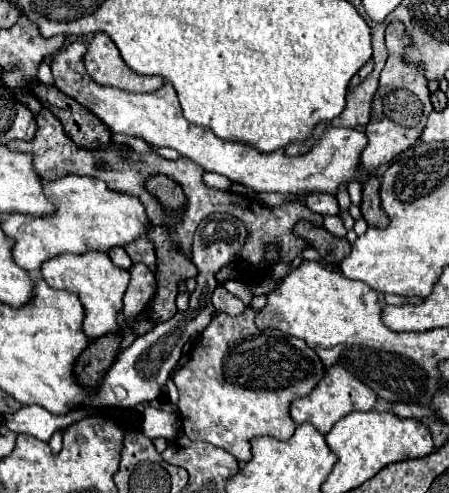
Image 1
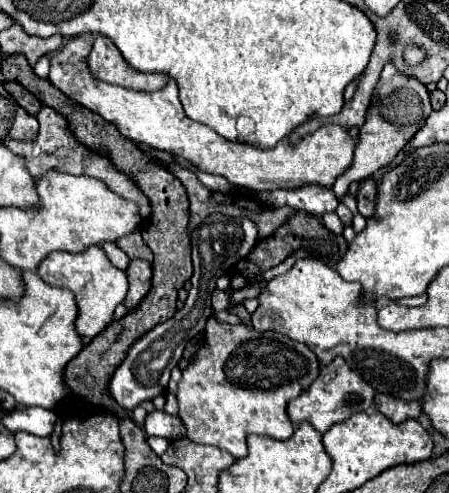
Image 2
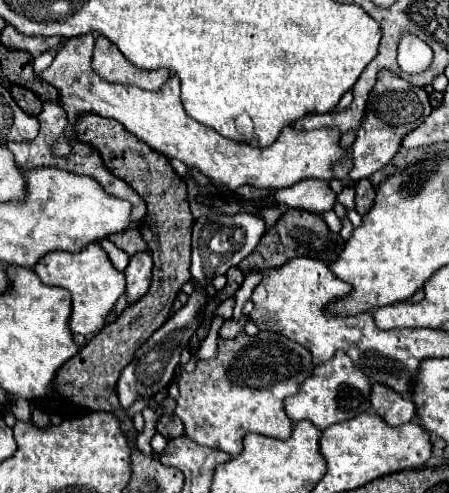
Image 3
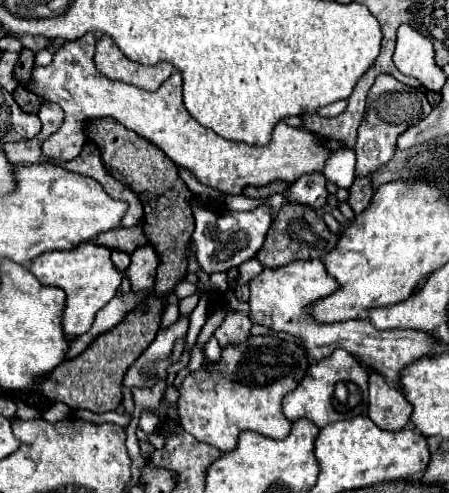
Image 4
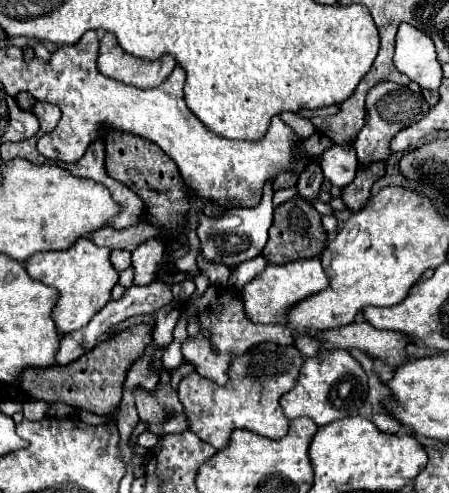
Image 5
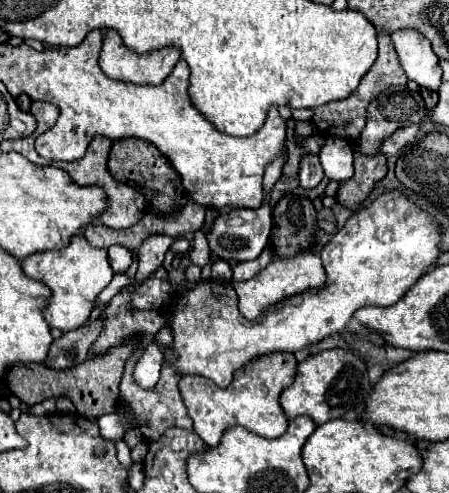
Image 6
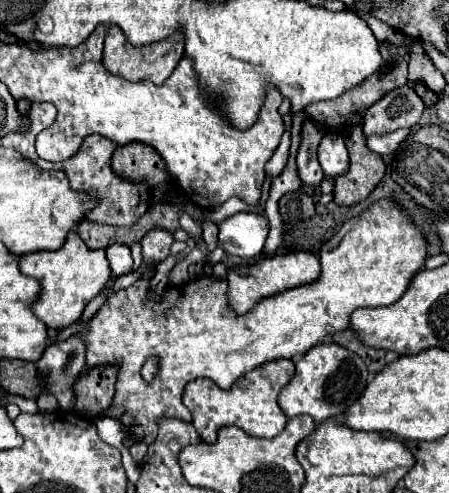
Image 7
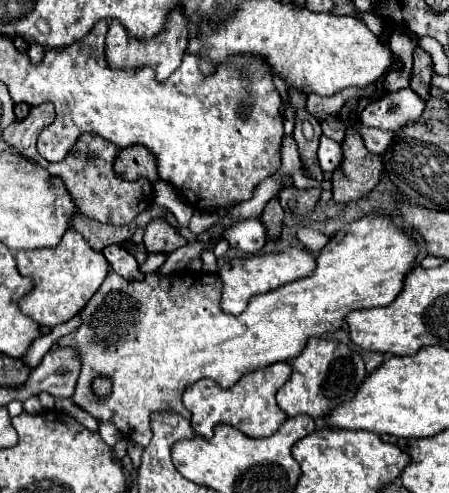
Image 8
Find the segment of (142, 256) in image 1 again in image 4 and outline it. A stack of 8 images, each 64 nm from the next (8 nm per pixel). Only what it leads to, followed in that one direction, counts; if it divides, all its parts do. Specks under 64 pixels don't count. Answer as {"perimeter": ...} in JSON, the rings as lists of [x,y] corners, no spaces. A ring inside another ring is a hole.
{"perimeter":[[[142,226],[114,228],[96,236],[96,242],[102,246],[108,246],[110,250],[122,250],[126,254],[132,254],[138,246],[144,246],[148,242],[148,236],[144,236]]]}

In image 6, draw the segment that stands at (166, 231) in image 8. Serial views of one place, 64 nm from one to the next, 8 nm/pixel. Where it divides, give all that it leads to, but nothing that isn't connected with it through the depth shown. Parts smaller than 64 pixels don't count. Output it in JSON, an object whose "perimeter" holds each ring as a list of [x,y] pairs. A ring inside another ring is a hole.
{"perimeter":[[[156,234],[156,236],[148,236],[148,240],[142,242],[142,246],[138,248],[138,272],[136,272],[136,282],[146,280],[154,270],[158,270],[164,262],[164,256],[170,248],[170,244],[174,242],[172,236],[164,236],[164,234]]]}

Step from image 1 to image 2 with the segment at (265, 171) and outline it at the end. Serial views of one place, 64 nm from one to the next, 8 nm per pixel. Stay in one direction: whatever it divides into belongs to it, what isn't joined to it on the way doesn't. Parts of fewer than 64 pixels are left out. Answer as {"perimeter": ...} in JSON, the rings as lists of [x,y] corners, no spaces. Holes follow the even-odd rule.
{"perimeter":[[[92,34],[76,36],[58,52],[54,52],[50,60],[48,80],[70,100],[76,100],[76,104],[100,114],[108,122],[114,122],[118,130],[134,142],[148,144],[156,150],[170,152],[174,156],[182,156],[202,172],[224,176],[230,184],[252,188],[256,192],[276,188],[298,188],[304,184],[320,184],[330,188],[334,180],[352,164],[356,140],[348,136],[346,128],[340,128],[336,124],[326,124],[314,134],[300,138],[296,144],[292,144],[286,136],[274,148],[262,150],[248,144],[230,142],[220,134],[212,132],[212,128],[186,118],[174,80],[168,80],[164,88],[150,94],[142,90],[126,90],[120,86],[106,84],[94,78],[88,70],[88,54],[92,50],[92,40]]]}

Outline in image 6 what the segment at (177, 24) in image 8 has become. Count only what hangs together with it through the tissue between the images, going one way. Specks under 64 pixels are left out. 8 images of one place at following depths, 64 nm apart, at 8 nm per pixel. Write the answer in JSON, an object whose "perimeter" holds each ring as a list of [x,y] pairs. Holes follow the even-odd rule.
{"perimeter":[[[108,30],[104,36],[104,46],[102,46],[102,54],[100,54],[100,68],[104,70],[106,76],[110,76],[114,80],[158,86],[168,78],[168,74],[172,72],[172,68],[176,66],[178,60],[180,60],[180,50],[176,50],[172,46],[158,48],[156,52],[144,52],[144,54],[130,52],[130,48],[126,48],[126,44],[122,42],[120,34],[116,30]]]}

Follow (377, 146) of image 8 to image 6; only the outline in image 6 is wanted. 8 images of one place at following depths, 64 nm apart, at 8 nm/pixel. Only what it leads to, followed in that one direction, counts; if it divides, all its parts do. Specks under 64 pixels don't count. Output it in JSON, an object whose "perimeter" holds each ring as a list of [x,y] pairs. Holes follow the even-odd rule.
{"perimeter":[[[408,126],[408,128],[400,128],[396,130],[392,136],[388,136],[388,140],[384,140],[380,144],[380,152],[384,156],[392,156],[396,152],[400,152],[406,144],[410,144],[418,134],[418,126]]]}

